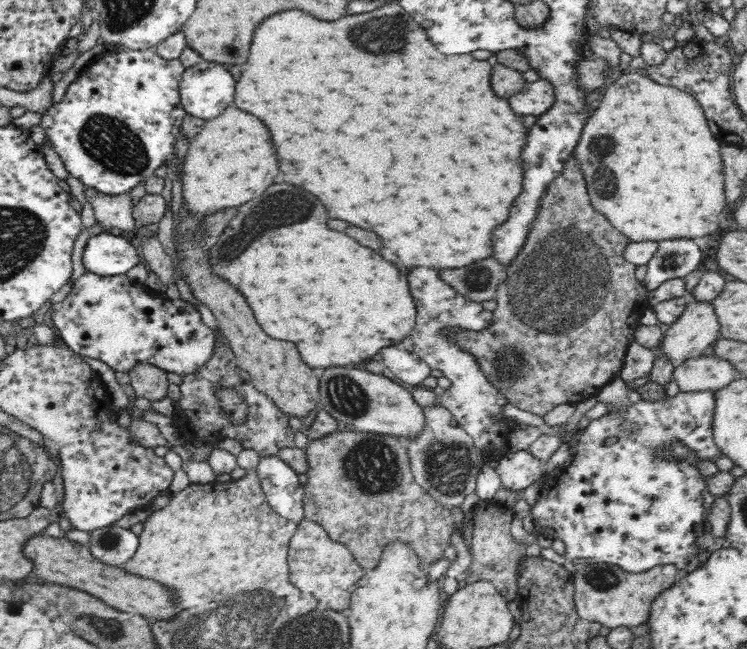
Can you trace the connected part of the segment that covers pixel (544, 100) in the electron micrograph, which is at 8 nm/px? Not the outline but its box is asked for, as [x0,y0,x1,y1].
[510,79,554,117]

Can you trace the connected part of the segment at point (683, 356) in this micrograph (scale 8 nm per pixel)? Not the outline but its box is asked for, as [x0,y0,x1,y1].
[661,296,721,367]

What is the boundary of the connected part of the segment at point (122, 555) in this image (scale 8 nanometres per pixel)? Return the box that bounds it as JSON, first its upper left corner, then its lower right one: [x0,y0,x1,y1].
[89,526,139,567]

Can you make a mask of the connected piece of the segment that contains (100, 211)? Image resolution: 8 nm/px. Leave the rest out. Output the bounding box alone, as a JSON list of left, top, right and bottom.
[91,192,137,233]

